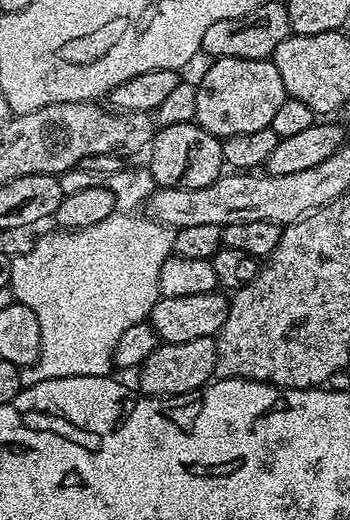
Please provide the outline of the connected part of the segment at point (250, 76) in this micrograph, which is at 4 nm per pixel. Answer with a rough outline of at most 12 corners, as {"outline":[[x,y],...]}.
{"outline":[[215,58],[194,123],[220,138],[269,128],[289,99],[274,59]]}

